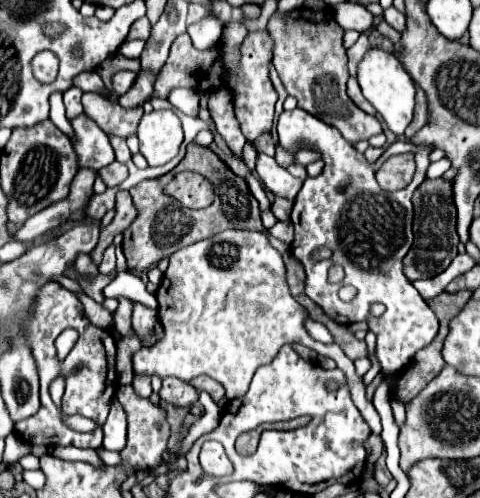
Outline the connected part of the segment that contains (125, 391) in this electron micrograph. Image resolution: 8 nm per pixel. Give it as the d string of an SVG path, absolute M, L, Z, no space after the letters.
M132 384L122 386L116 394L118 402L126 410L127 416L127 443L125 448L120 452L124 456L124 466L126 468L156 468L162 452L166 450L168 438L170 438L170 426L166 422L166 412L158 404L152 404L150 398L140 398Z

